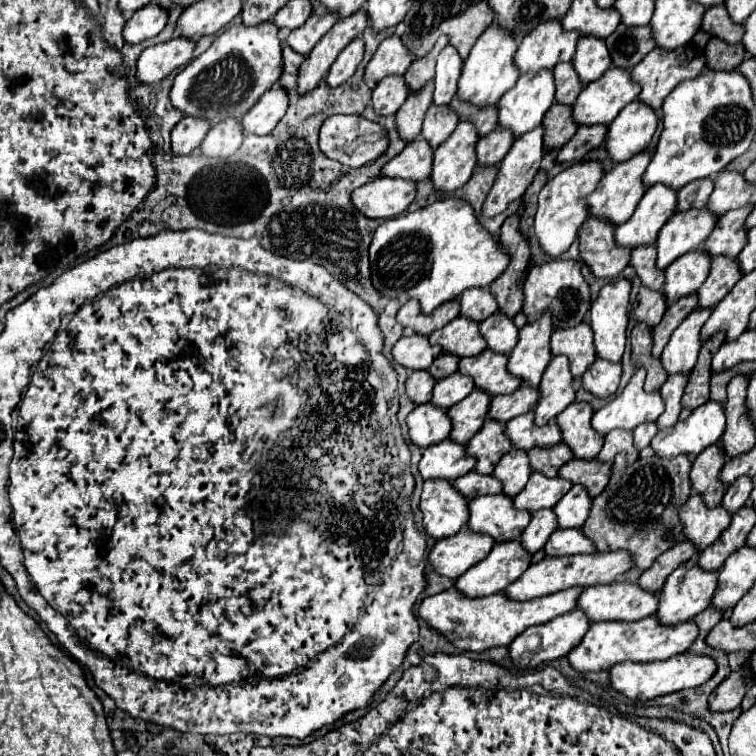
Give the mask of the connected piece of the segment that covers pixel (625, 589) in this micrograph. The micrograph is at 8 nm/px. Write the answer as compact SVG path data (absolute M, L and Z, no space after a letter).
M616 582L608 586L590 586L582 590L576 608L582 610L588 622L636 622L656 612L658 596L644 592L638 584Z

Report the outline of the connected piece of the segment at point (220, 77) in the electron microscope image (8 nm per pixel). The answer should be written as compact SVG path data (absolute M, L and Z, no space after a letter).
M272 22L252 28L238 24L222 32L206 52L184 66L174 78L170 102L184 116L204 118L212 126L228 118L240 120L264 96L264 92L278 84L282 70L284 60L278 28Z

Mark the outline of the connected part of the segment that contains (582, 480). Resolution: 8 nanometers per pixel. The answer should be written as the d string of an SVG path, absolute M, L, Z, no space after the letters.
M572 458L570 462L566 462L560 470L558 470L558 476L572 482L572 484L582 484L588 492L590 498L598 496L606 484L608 484L608 478L610 478L610 464L604 466L602 462L596 462L596 460L578 460L578 458Z

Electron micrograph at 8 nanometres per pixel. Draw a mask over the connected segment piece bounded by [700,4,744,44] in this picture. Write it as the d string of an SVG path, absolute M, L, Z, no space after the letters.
M722 4L704 12L700 28L702 28L702 32L710 34L712 38L720 38L726 44L738 44L742 40L742 34L744 34L744 26L742 24L736 26L728 18L728 12L724 10Z

